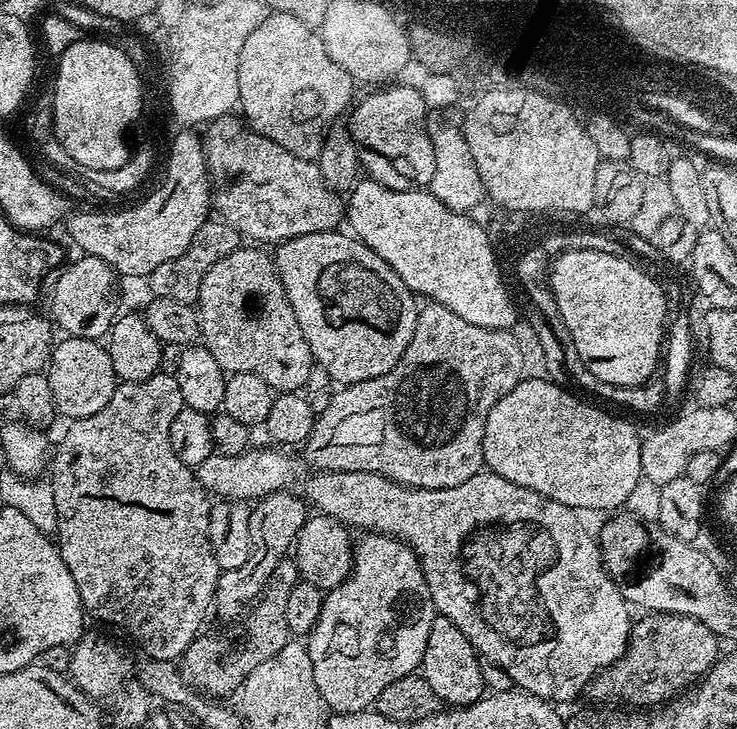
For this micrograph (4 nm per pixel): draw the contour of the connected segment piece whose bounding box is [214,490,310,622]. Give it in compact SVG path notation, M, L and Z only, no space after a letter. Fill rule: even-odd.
M292 490L271 492L251 505L252 549L246 562L242 562L238 570L221 571L216 583L215 615L217 612L218 615L225 616L225 621L235 621L267 588L268 579L274 574L274 566L278 566L278 562L289 555L290 549L296 543L296 535L300 533L310 515L309 505L299 495L297 496L292 493Z

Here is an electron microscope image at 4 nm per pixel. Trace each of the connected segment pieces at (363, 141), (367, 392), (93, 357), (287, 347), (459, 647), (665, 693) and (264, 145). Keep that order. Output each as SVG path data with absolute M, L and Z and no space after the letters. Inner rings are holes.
M400 84L397 88L384 88L358 104L351 109L352 120L347 121L347 126L360 147L363 171L390 190L427 189L434 178L434 146L429 125L424 125L426 105L419 87Z
M428 302L416 313L414 338L406 346L406 354L382 378L346 384L332 392L330 406L317 415L316 425L302 445L304 456L321 472L373 472L408 488L442 490L462 486L484 468L482 438L486 434L486 418L498 402L514 386L520 371L520 354L516 344L504 335L503 328L483 328L458 318L454 310Z
M68 336L53 347L52 355L46 365L46 375L50 390L54 390L56 411L61 417L68 416L69 421L81 420L90 414L98 414L110 394L114 394L118 383L114 374L114 362L110 362L107 347L100 340L87 340L77 336Z
M241 246L234 249L230 254L226 254L226 258L218 258L218 262L214 262L214 266L210 266L210 270L206 270L206 278L202 278L202 286L200 287L200 298L198 301L198 311L200 313L200 334L204 347L210 350L210 354L214 354L214 359L218 362L218 366L224 368L225 373L234 372L253 372L258 374L258 378L262 378L262 382L266 382L277 393L282 392L300 392L305 387L310 370L313 368L314 361L312 359L312 351L306 342L306 338L302 334L302 330L298 326L298 318L294 314L294 306L290 306L290 298L286 298L286 286L282 286L280 275L276 272L276 262L271 255L268 256L256 246Z
M437 614L430 626L430 638L426 641L426 654L418 669L419 675L430 682L430 690L438 694L445 705L453 708L466 708L485 695L484 679L480 669L482 660L476 647L450 622L450 618Z
M669 612L641 616L644 617L641 620L639 617L632 625L622 658L614 661L609 668L603 668L588 683L586 696L592 699L589 701L600 706L631 706L636 710L667 704L689 691L721 655L721 641L694 618Z
M236 114L211 121L206 131L202 143L212 202L215 211L220 211L219 219L234 226L241 237L249 236L252 239L249 241L275 246L302 234L330 232L341 227L346 216L345 201L322 178L319 163L253 132Z

